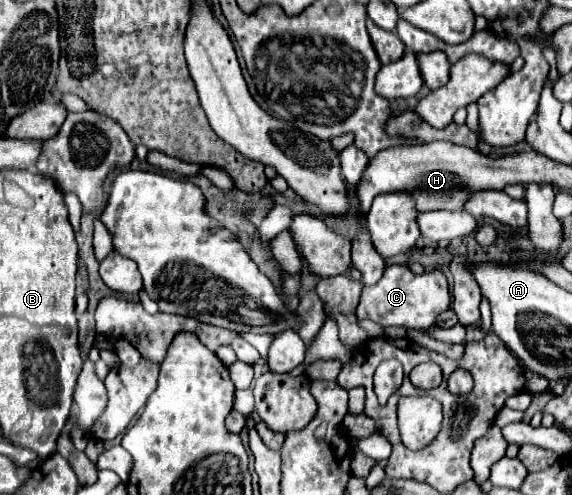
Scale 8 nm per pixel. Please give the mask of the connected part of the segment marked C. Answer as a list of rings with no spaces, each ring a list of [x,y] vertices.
[[[391,264],[385,268],[381,280],[373,286],[365,286],[357,306],[357,318],[369,318],[381,326],[403,326],[403,328],[431,328],[441,312],[449,310],[451,290],[447,279],[438,270],[429,276],[413,274],[407,266]]]

